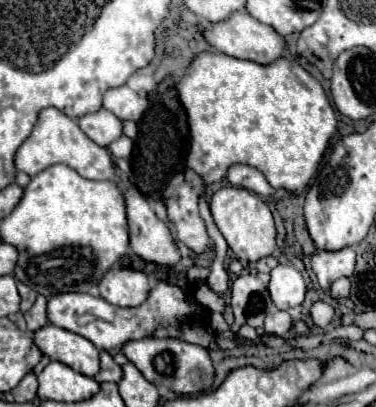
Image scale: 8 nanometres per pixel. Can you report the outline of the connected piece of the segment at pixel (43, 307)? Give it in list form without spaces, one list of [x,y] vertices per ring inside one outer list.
[[[37,296],[33,308],[25,314],[27,320],[27,328],[29,332],[35,332],[39,328],[43,328],[49,320],[47,320],[47,298],[45,296]]]

